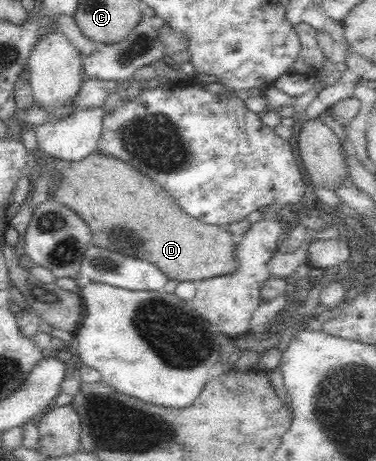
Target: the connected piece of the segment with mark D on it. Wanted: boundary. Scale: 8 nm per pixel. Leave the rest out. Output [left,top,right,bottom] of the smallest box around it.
[49,151,240,281]

